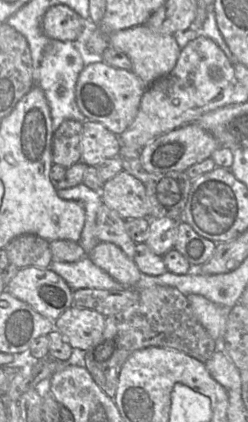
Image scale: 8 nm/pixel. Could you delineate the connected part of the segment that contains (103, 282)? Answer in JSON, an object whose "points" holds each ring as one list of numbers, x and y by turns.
{"points":[[88,256,77,262,52,262,50,269,60,275,74,290,87,289,124,289,108,273,96,266]]}

